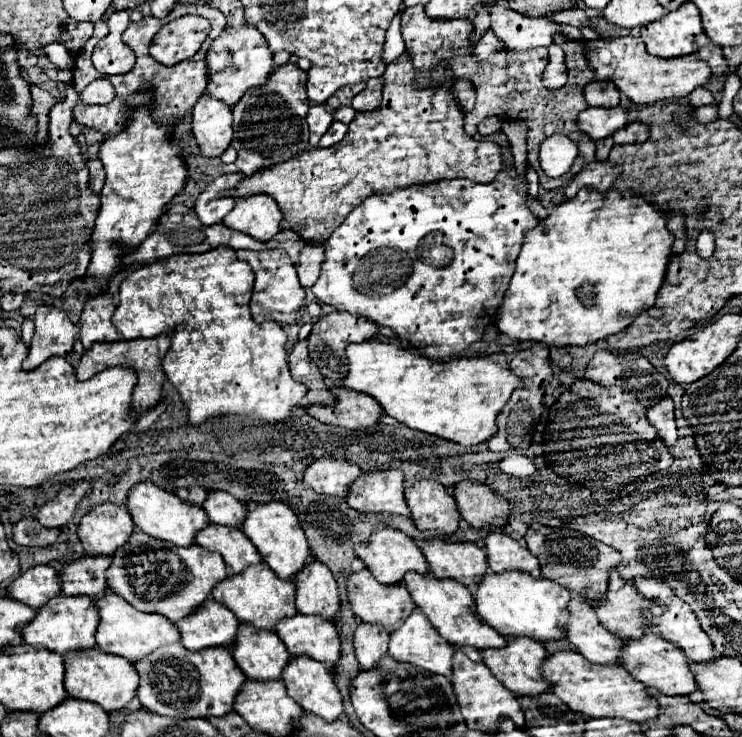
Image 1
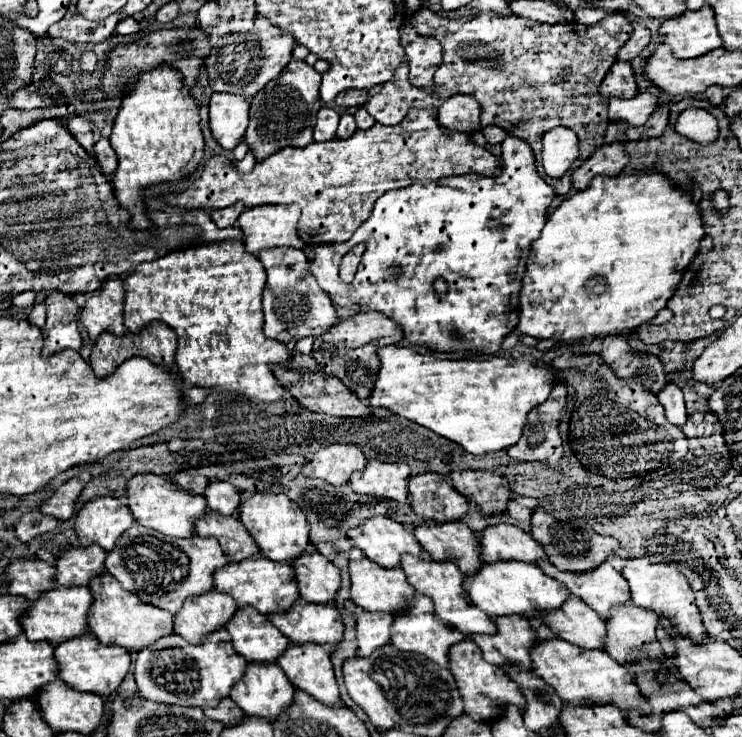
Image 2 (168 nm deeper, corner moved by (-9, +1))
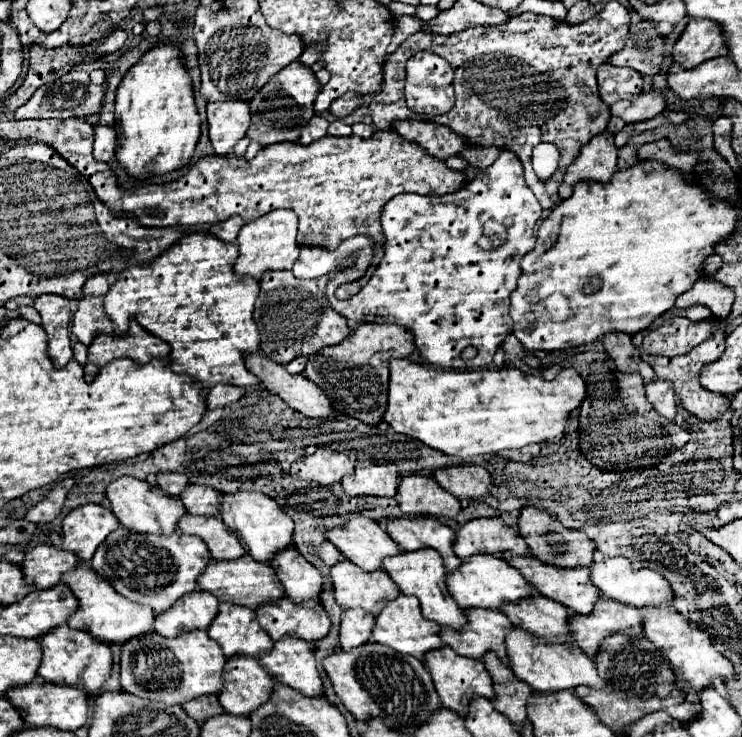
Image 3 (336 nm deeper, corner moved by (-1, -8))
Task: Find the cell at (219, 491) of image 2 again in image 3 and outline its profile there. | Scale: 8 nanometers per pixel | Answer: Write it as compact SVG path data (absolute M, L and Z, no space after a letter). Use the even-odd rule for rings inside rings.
M188 485L180 499L190 515L218 515L220 495L208 485Z

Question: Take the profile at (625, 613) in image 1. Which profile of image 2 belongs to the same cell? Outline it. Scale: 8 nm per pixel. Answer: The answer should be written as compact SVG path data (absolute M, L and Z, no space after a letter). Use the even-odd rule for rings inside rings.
M546 558L538 566L544 570L544 574L564 582L574 596L582 598L604 620L608 620L610 608L630 602L628 580L620 572L616 572L608 562L602 562L598 568L584 574L560 572Z

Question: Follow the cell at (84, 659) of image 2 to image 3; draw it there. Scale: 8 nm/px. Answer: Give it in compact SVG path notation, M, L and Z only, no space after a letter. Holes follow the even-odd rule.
M66 623L48 631L48 635L44 635L44 639L40 639L40 647L42 647L44 655L42 655L38 675L56 685L58 683L72 685L72 687L78 687L78 689L90 693L90 691L96 691L108 679L108 675L112 671L112 651L110 651L108 643L94 639L86 631L70 629Z

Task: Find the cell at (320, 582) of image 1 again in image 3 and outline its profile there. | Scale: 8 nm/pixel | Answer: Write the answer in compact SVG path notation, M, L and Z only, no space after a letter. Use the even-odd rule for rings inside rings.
M294 547L278 551L268 565L276 571L286 597L294 603L316 599L320 595L324 581L320 571L310 565Z

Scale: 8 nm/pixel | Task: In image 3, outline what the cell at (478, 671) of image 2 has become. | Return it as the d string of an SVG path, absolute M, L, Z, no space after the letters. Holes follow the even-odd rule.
M448 645L440 647L440 651L430 651L428 657L424 657L424 665L428 667L428 673L432 675L436 693L440 695L440 703L450 709L456 711L458 715L466 715L468 713L468 697L472 695L482 695L490 701L494 701L494 689L492 689L492 677L488 675L484 663L480 659L472 659L472 657L462 657L456 655Z

